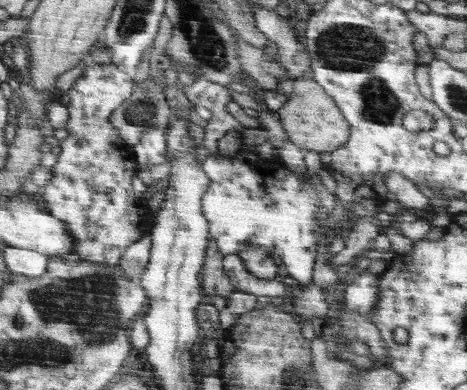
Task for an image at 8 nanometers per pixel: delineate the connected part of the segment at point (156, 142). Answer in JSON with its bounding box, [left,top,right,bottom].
[133,127,168,170]

